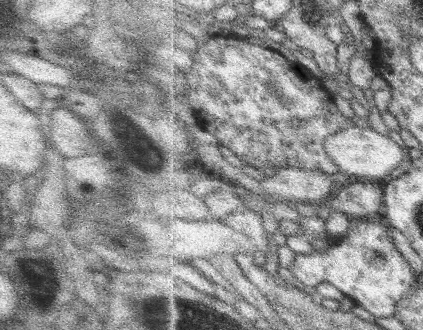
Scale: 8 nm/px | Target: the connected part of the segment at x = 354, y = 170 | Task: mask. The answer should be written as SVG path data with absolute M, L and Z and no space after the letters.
M352 127L344 129L326 139L326 151L330 159L334 159L341 169L340 172L348 175L366 177L375 182L389 180L394 169L402 167L406 161L406 151L391 137L386 137L372 127Z

